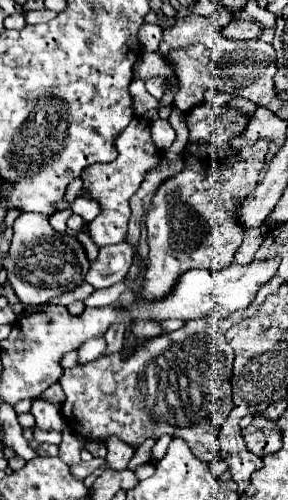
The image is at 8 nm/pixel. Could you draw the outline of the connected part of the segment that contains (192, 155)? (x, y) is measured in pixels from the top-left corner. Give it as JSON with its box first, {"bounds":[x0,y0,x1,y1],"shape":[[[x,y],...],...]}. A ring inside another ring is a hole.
{"bounds":[139,102,269,300],"shape":[[[201,102],[185,112],[185,122],[189,128],[189,142],[183,150],[185,168],[157,188],[145,218],[149,230],[149,264],[139,296],[151,296],[151,300],[165,296],[185,270],[221,270],[233,262],[233,254],[247,234],[237,218],[237,208],[243,206],[259,184],[269,152],[269,140],[257,140],[243,150],[235,150],[229,144],[231,138],[243,136],[249,124],[249,118],[229,104],[217,108]]]}

